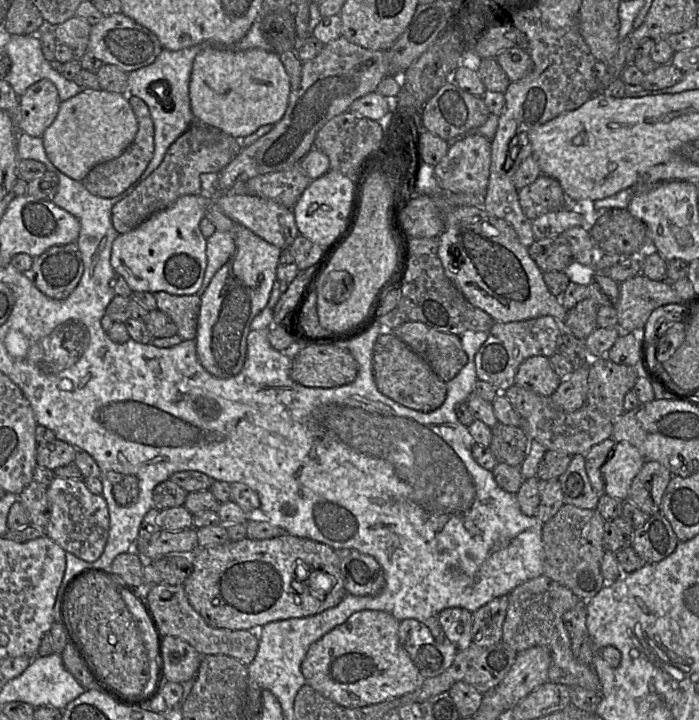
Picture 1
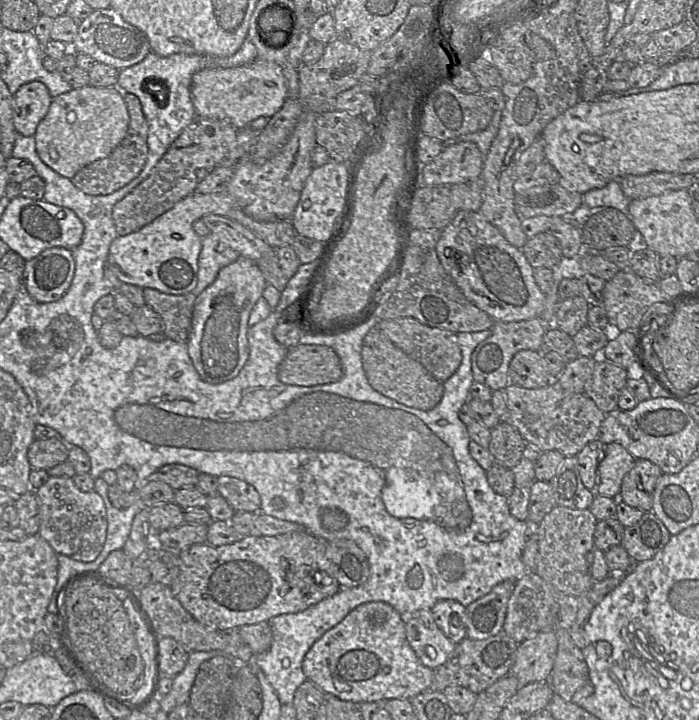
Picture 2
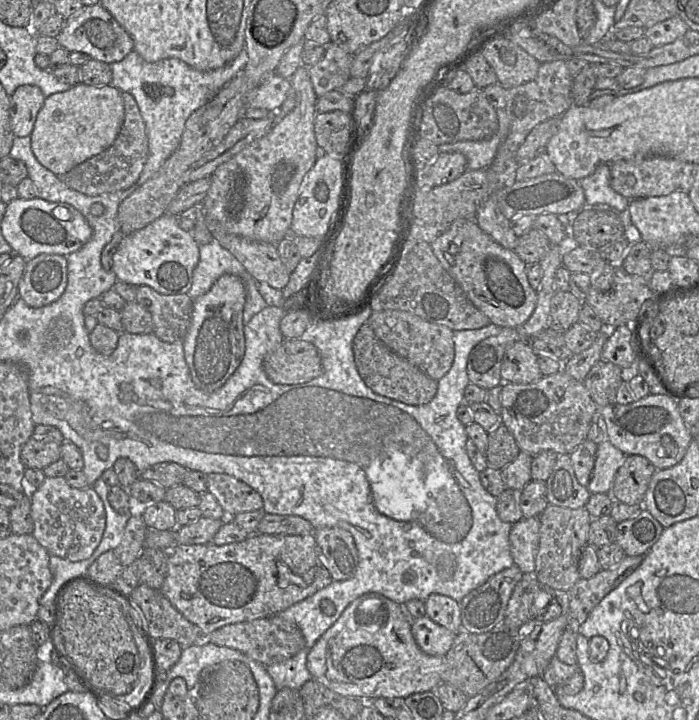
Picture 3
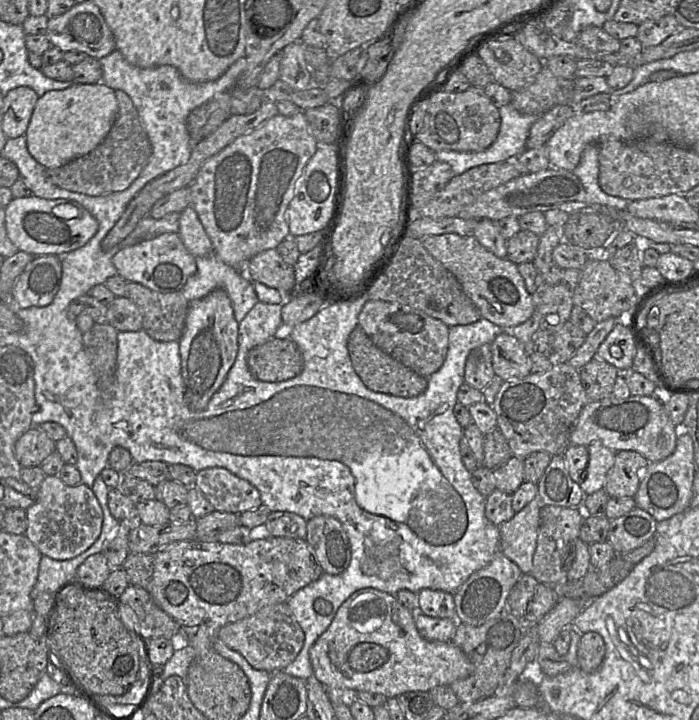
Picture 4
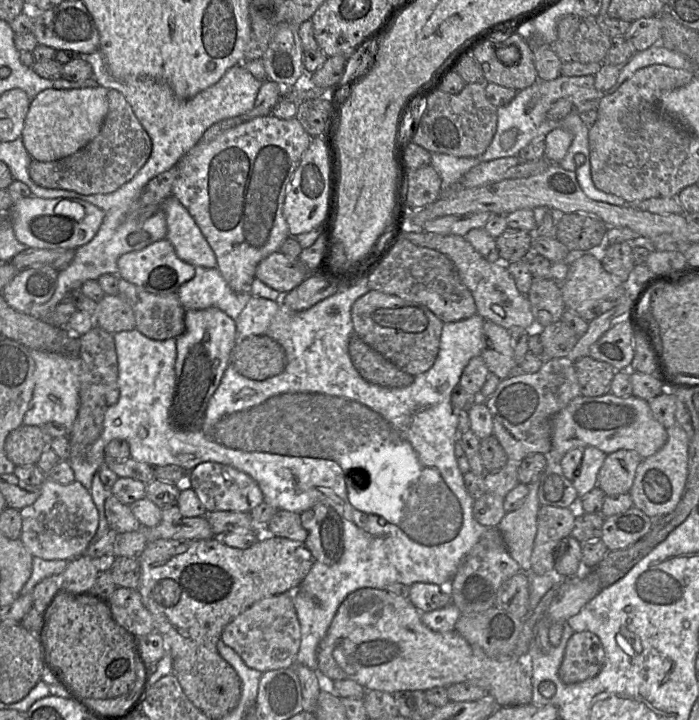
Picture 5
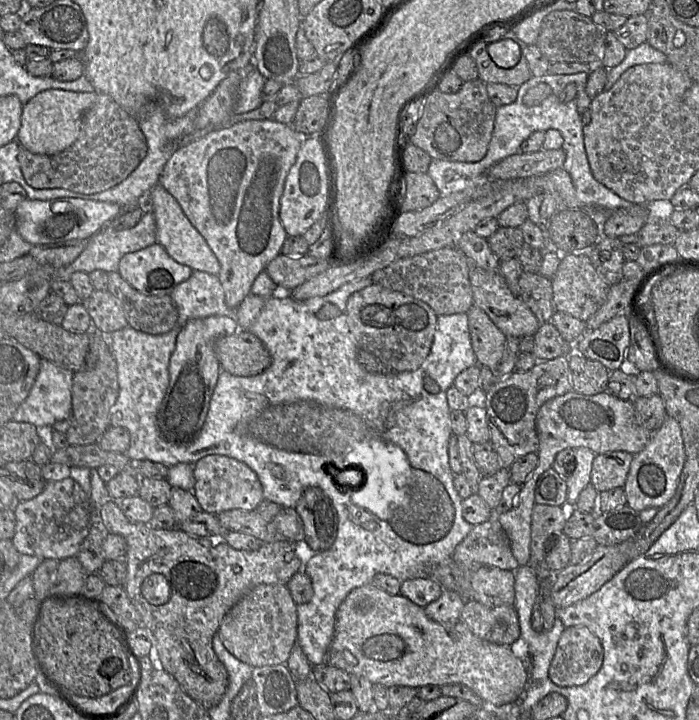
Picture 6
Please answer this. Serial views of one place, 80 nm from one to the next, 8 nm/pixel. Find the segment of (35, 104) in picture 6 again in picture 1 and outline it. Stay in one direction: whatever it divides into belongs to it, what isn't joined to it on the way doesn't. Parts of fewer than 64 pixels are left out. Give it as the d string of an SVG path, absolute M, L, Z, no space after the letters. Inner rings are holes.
M83 90L62 101L53 123L42 135L47 157L62 173L82 181L96 165L120 156L132 143L138 122L127 94Z

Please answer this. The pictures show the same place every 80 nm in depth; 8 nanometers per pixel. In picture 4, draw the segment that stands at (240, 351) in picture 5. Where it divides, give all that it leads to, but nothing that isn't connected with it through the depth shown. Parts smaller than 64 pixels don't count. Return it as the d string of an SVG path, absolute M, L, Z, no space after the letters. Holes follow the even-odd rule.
M282 332L253 347L248 353L247 364L256 379L282 382L301 373L304 359L295 342Z

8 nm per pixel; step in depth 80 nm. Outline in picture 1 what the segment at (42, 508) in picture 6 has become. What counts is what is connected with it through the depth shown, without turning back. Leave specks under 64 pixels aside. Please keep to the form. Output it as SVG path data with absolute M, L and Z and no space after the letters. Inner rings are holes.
M55 477L47 486L50 517L45 535L65 552L86 561L96 561L102 554L109 533L109 512L102 495L95 495L86 487L83 479Z

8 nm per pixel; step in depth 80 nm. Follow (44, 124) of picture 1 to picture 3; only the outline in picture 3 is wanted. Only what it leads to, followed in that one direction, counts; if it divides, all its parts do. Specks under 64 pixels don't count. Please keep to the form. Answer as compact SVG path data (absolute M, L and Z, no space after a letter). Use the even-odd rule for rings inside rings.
M35 85L19 86L10 97L10 126L16 137L30 136L45 96Z

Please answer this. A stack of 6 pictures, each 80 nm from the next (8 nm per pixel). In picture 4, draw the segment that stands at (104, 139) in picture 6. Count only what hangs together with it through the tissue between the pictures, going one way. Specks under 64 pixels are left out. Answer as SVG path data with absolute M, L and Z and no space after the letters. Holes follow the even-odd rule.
M122 90L114 91L118 114L108 135L88 154L58 168L47 168L45 177L49 182L65 190L101 196L125 190L146 166L152 153L148 135L128 94Z

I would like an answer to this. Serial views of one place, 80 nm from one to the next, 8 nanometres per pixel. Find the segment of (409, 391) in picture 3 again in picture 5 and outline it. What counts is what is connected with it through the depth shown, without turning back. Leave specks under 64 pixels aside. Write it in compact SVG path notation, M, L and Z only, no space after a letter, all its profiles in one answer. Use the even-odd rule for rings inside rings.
M355 331L350 337L348 351L356 370L366 381L370 383L389 388L403 388L409 386L414 381L413 375L403 371L379 352L370 347L355 333Z

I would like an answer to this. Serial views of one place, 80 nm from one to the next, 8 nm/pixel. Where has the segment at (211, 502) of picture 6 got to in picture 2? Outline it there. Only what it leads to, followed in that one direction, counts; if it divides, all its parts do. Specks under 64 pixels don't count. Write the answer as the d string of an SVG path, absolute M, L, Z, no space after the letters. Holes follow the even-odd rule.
M219 476L217 481L218 494L235 512L260 513L260 495L251 484L229 476Z

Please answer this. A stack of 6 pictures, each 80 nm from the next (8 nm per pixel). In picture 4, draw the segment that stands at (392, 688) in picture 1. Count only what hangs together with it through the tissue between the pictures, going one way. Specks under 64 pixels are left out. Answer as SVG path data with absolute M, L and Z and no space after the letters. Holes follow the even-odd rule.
M374 588L354 592L342 603L330 626L310 648L313 675L329 692L367 691L387 698L410 691L430 691L436 686L450 685L455 680L470 676L474 665L468 656L452 641L424 639L416 628L415 613L403 606L393 594Z

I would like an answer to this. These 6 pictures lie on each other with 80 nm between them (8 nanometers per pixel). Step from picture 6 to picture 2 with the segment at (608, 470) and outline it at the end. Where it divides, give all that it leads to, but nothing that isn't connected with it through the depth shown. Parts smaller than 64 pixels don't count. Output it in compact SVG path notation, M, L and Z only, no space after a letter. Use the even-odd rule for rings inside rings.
M636 459L632 469L624 476L621 484L618 500L635 507L644 512L652 512L654 489L659 477L662 475L661 469L649 460Z

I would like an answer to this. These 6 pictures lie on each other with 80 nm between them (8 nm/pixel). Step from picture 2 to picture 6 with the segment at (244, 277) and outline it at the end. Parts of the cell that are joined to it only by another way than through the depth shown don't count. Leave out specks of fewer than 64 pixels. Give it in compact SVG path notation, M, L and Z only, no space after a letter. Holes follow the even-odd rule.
M221 315L191 319L180 329L169 361L169 385L156 418L158 432L167 442L190 445L198 439L221 372L214 342L219 337L234 334L238 329L236 318Z

